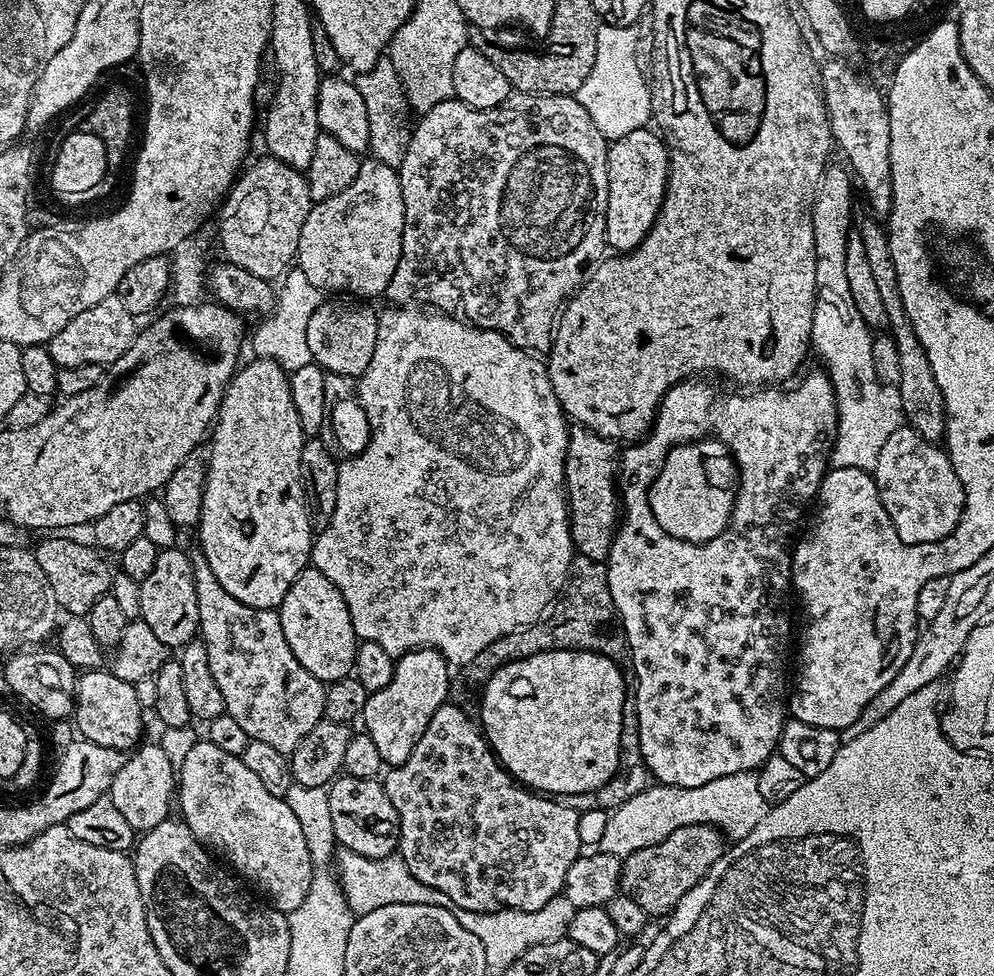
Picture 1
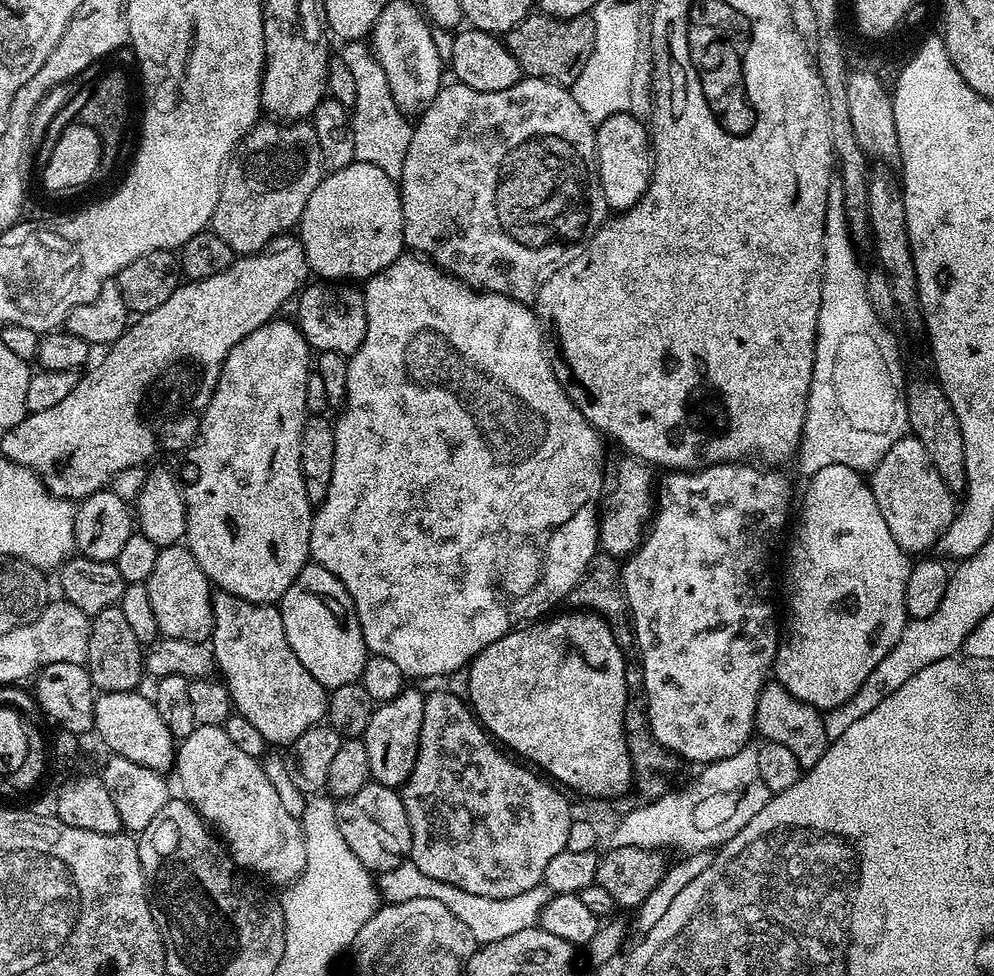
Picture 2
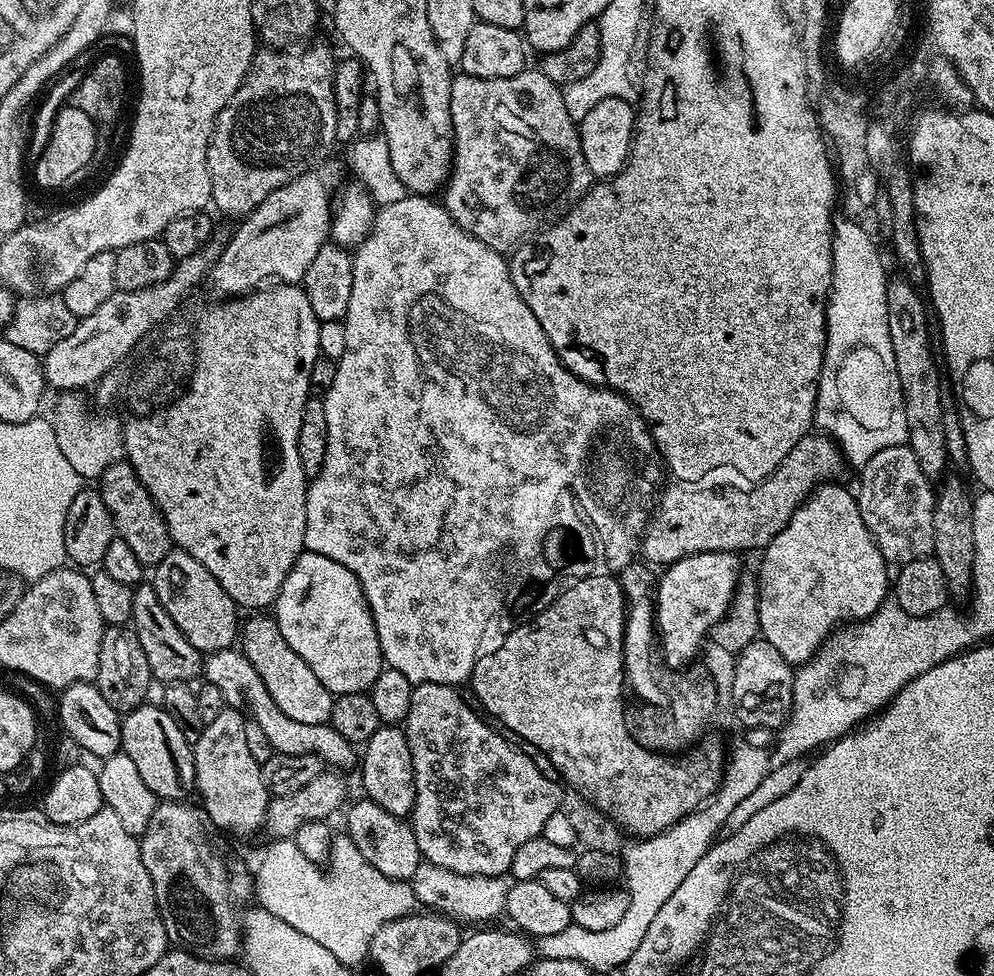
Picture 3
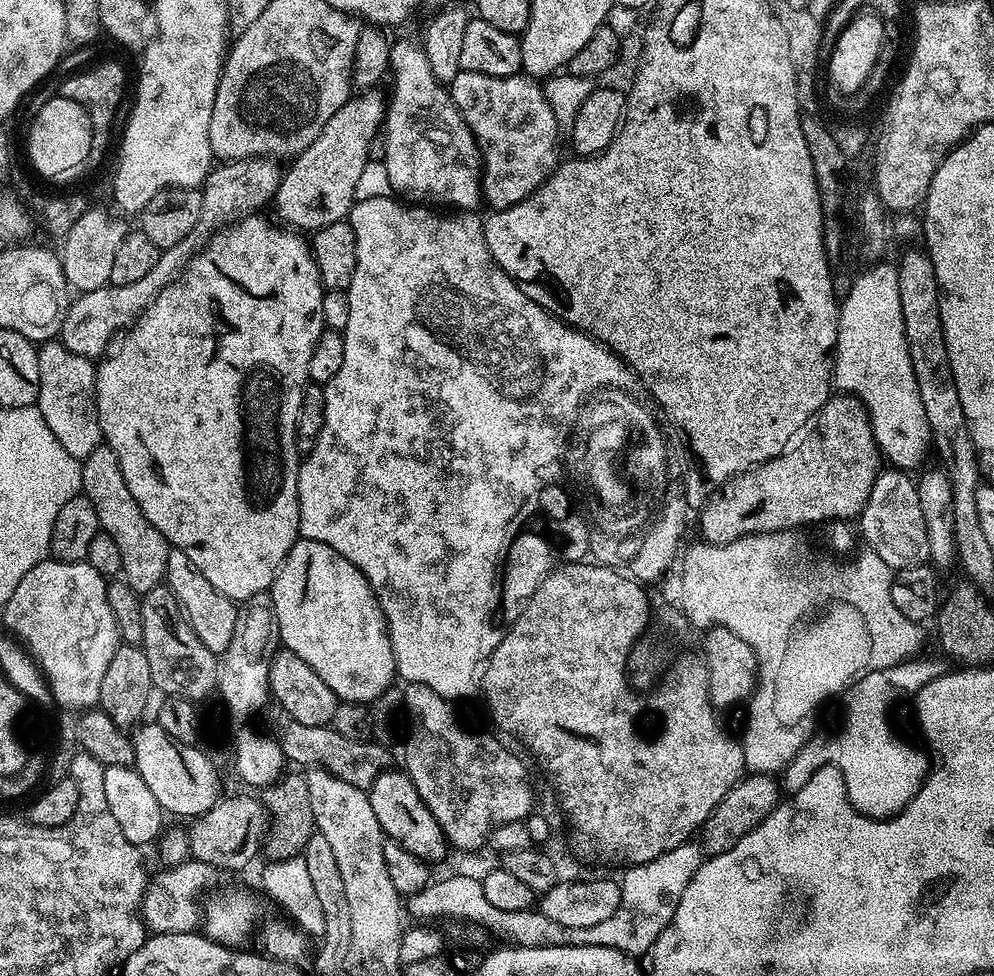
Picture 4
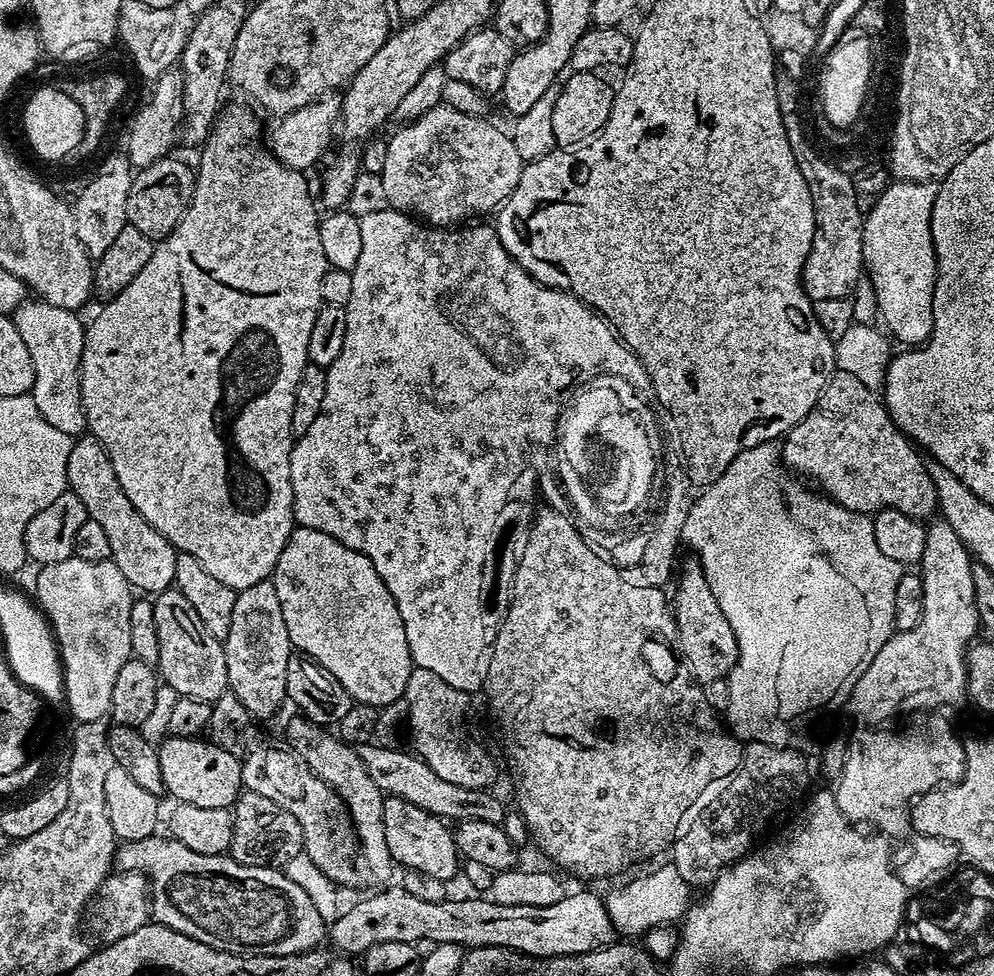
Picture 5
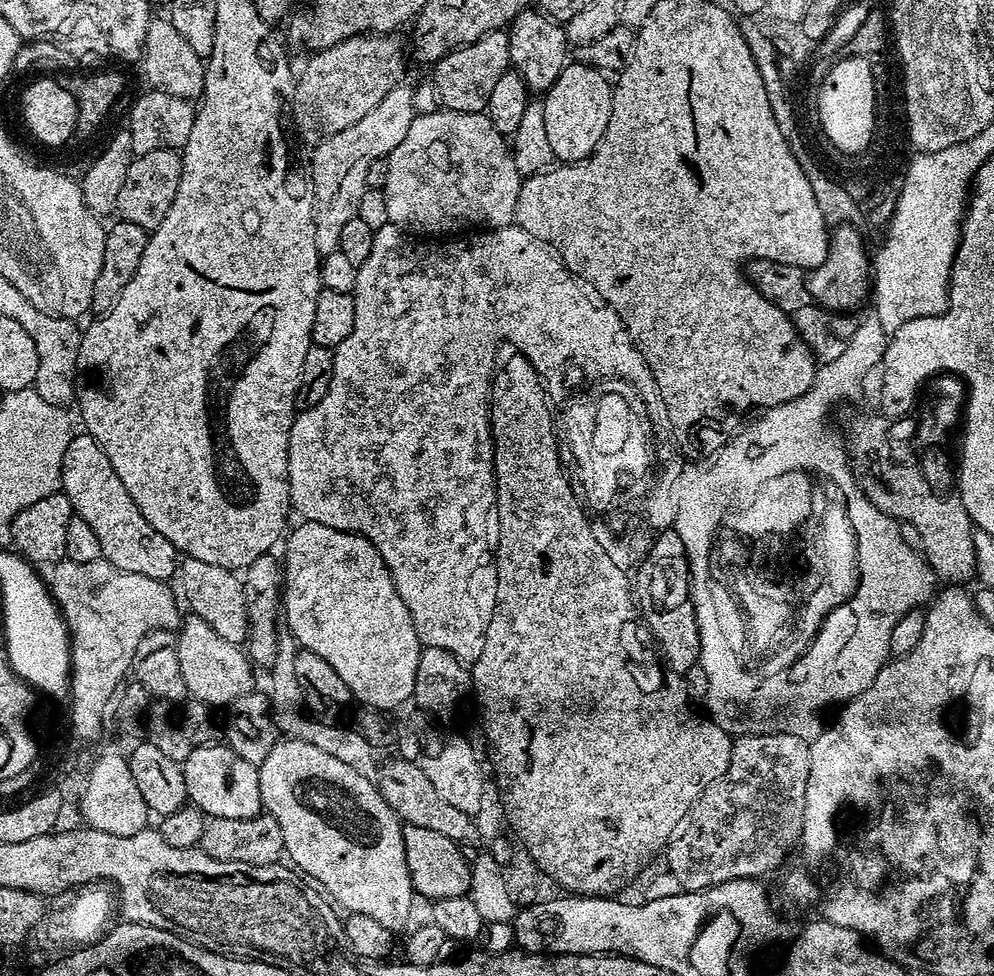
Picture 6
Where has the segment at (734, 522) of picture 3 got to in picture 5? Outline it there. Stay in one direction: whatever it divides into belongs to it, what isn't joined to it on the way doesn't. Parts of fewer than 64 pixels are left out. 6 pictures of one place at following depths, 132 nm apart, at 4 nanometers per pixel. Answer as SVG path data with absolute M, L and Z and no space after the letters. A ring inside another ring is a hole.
M841 370L833 372L814 410L810 410L805 420L791 428L786 439L788 441L782 444L783 463L801 477L813 476L825 488L820 487L829 499L851 512L875 514L881 508L893 508L914 520L923 521L924 516L931 517L931 512L937 511L935 484L928 473L925 457L892 421L877 391L868 388L865 382L860 382L850 373Z

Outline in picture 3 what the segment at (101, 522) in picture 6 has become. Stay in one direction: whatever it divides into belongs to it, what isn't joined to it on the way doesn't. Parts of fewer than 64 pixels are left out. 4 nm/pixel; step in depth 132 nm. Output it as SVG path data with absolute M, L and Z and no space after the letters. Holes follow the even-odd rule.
M120 459L111 464L98 479L98 491L102 502L110 510L110 518L116 527L116 535L122 542L127 542L130 550L145 566L155 566L166 558L166 554L174 547L172 535L146 486L138 478L127 459Z

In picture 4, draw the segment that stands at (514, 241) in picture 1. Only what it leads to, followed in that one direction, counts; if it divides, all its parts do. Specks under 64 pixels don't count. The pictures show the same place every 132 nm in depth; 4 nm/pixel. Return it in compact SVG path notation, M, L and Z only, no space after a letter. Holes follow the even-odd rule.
M462 70L453 78L450 91L454 106L462 114L466 126L474 134L476 145L480 148L483 203L489 204L487 207L492 210L509 208L540 188L561 159L562 136L562 130L554 118L554 110L550 110L550 102L546 102L544 97L543 87L527 74L491 76Z

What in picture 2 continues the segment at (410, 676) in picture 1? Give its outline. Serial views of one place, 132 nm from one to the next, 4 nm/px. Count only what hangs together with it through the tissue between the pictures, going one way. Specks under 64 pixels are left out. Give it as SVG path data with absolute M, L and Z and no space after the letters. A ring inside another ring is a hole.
M408 686L394 698L373 707L370 726L366 726L362 739L366 746L368 774L375 783L399 789L410 778L418 758L424 697L423 691Z

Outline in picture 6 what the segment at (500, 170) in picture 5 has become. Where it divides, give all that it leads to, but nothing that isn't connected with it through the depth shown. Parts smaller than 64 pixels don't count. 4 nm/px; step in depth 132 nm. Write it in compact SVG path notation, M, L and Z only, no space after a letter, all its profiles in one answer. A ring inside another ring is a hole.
M439 111L428 112L425 116L417 115L402 142L398 142L398 146L394 146L386 158L388 173L382 191L389 215L388 223L424 238L456 234L459 228L468 228L471 224L477 224L475 227L480 230L505 228L515 221L522 183L522 177L514 166L509 141L498 130L494 130L484 112Z

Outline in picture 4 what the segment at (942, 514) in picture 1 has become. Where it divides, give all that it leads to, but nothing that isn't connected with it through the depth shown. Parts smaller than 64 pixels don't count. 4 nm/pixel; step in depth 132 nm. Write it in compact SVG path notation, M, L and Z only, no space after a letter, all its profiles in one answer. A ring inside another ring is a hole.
M893 466L885 467L876 476L874 486L866 498L858 517L860 532L864 535L867 551L878 554L889 570L909 568L928 560L926 522L922 519L922 506L918 502L915 479L907 471Z

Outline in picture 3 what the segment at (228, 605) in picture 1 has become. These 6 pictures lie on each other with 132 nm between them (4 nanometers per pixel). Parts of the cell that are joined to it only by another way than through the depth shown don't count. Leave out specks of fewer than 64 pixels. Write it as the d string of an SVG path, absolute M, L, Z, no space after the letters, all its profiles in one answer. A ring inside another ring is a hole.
M252 614L243 621L242 631L238 636L238 644L246 658L250 658L250 666L262 678L266 690L270 690L270 698L286 714L286 718L294 718L294 722L310 722L311 724L322 724L327 721L330 710L332 709L333 695L318 682L318 677L294 650L282 638L280 627L275 619L268 614Z

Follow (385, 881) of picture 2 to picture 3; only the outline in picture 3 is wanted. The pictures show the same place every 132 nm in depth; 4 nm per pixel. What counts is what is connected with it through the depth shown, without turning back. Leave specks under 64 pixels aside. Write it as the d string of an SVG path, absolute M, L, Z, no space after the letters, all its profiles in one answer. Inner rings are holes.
M422 862L418 870L414 870L411 881L412 889L417 901L427 909L437 910L439 913L455 918L457 921L464 920L484 920L480 922L492 922L504 911L506 894L510 887L510 880L507 875L502 876L467 876L466 874L454 874L454 870L442 870L442 866L434 866L427 862Z

